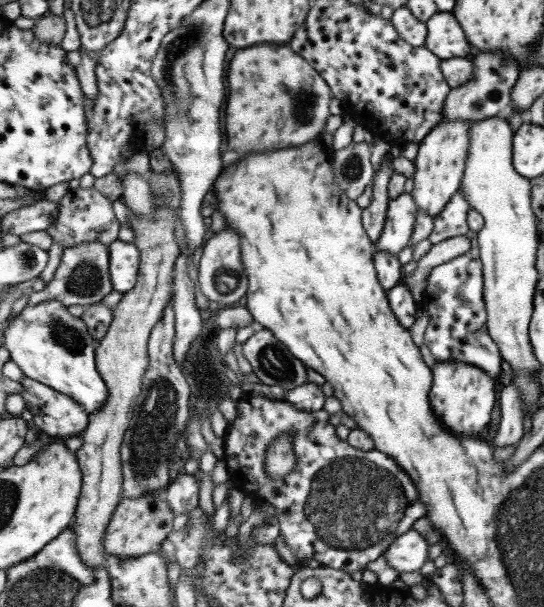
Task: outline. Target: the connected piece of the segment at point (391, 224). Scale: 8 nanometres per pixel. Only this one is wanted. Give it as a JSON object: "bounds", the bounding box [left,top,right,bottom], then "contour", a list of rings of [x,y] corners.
{"bounds":[375,192,417,254],"contour":[[[405,192],[390,202],[382,237],[375,242],[379,251],[398,254],[408,247],[409,239],[416,224],[417,205],[409,192]]]}

